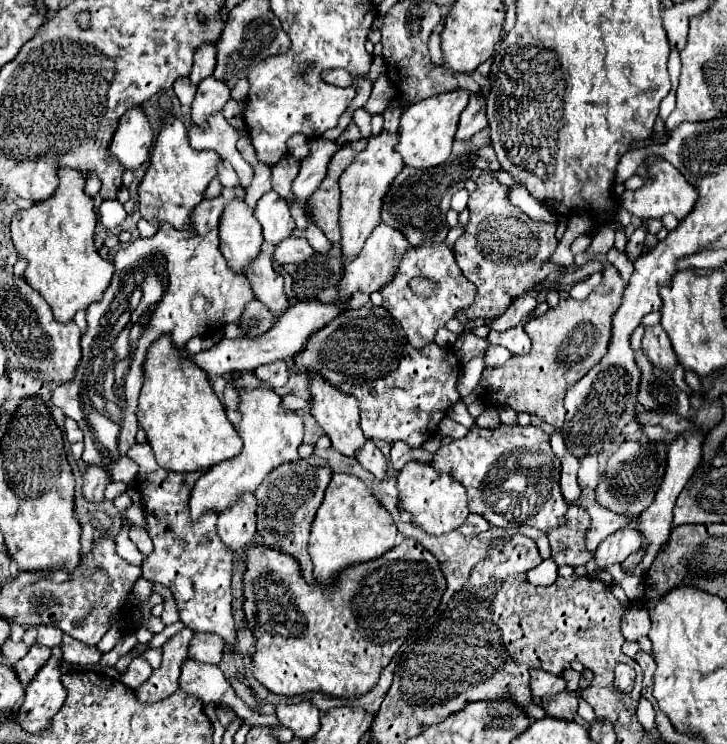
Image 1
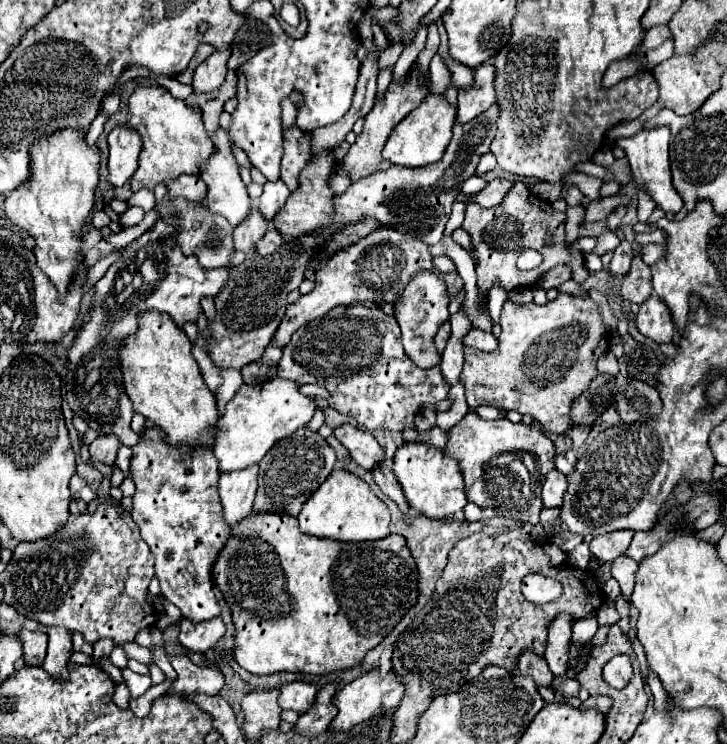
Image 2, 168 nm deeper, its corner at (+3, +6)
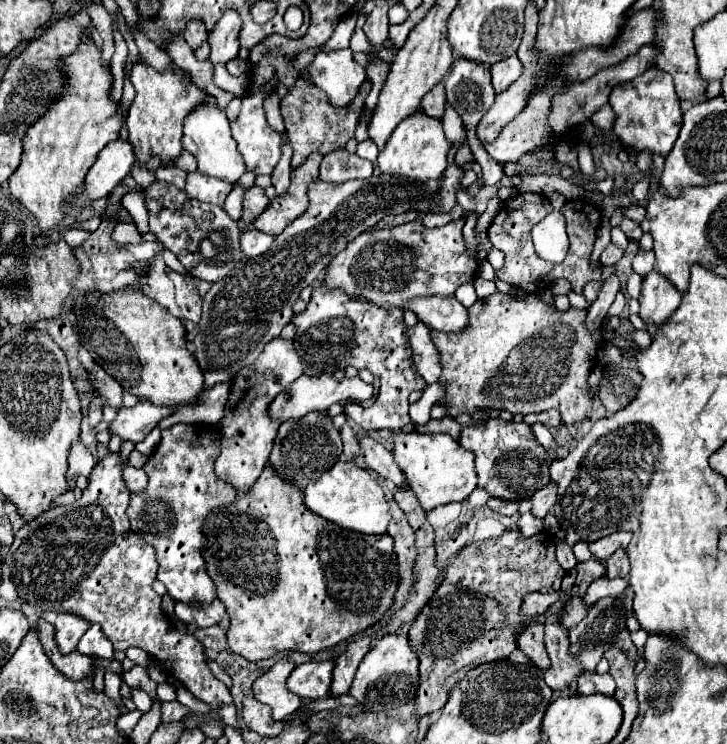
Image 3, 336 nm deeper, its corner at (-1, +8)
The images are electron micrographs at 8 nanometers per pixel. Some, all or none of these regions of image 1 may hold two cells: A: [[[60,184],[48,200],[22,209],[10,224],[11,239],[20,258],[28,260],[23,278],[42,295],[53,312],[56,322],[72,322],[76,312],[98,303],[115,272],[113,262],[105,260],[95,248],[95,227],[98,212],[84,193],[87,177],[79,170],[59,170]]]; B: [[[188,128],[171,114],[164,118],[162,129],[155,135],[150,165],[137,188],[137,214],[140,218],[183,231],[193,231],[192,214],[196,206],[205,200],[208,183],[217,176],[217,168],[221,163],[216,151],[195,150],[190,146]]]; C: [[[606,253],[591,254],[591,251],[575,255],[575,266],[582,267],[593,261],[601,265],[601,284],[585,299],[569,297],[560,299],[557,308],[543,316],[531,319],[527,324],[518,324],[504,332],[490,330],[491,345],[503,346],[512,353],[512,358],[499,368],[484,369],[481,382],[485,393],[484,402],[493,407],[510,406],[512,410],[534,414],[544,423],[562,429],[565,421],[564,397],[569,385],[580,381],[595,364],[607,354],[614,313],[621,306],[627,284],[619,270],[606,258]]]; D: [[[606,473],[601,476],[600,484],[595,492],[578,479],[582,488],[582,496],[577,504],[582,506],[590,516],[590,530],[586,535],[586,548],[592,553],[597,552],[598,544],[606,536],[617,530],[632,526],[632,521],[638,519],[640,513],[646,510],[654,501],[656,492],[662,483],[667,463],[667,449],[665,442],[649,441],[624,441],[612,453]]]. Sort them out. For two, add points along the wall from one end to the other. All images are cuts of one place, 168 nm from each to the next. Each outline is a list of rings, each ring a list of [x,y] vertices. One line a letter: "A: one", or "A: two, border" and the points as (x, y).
A: one
B: one
C: two, border (524, 328), (523, 330), (531, 340), (530, 348), (526, 354), (513, 355)
D: two, border (595, 492), (595, 500), (600, 505), (619, 514), (625, 513), (632, 520)

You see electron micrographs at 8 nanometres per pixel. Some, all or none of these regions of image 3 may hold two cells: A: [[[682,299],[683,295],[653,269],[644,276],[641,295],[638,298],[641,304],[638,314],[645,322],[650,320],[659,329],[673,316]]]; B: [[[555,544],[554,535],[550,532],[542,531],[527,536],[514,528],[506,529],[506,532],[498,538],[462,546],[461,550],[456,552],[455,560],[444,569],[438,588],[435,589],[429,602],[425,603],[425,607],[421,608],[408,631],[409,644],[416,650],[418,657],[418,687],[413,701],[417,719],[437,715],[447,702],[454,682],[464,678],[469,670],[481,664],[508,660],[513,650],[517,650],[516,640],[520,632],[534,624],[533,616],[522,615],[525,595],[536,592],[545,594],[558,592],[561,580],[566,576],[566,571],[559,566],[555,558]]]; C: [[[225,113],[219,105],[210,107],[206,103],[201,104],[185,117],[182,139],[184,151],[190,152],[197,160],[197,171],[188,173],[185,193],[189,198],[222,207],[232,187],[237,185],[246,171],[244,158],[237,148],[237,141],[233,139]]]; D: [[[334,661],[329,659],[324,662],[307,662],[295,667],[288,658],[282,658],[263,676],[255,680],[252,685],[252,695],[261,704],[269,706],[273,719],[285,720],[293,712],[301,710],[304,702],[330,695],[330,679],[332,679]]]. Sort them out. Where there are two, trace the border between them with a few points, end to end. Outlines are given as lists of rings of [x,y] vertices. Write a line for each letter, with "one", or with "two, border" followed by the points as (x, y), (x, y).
A: one
B: one
C: two, border (197, 171), (224, 180), (232, 186)
D: two, border (296, 667), (286, 678), (285, 686), (303, 702)

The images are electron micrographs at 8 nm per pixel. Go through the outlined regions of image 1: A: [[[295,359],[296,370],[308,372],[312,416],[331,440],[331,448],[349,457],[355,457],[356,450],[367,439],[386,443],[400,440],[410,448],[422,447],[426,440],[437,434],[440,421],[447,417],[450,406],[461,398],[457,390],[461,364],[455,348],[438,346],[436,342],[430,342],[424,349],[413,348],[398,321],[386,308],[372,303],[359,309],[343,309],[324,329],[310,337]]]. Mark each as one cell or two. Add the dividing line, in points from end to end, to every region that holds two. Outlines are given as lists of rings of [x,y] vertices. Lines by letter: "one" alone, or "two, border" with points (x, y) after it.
A: two, border (308, 372), (319, 373), (330, 384), (356, 399), (360, 429), (366, 439)

